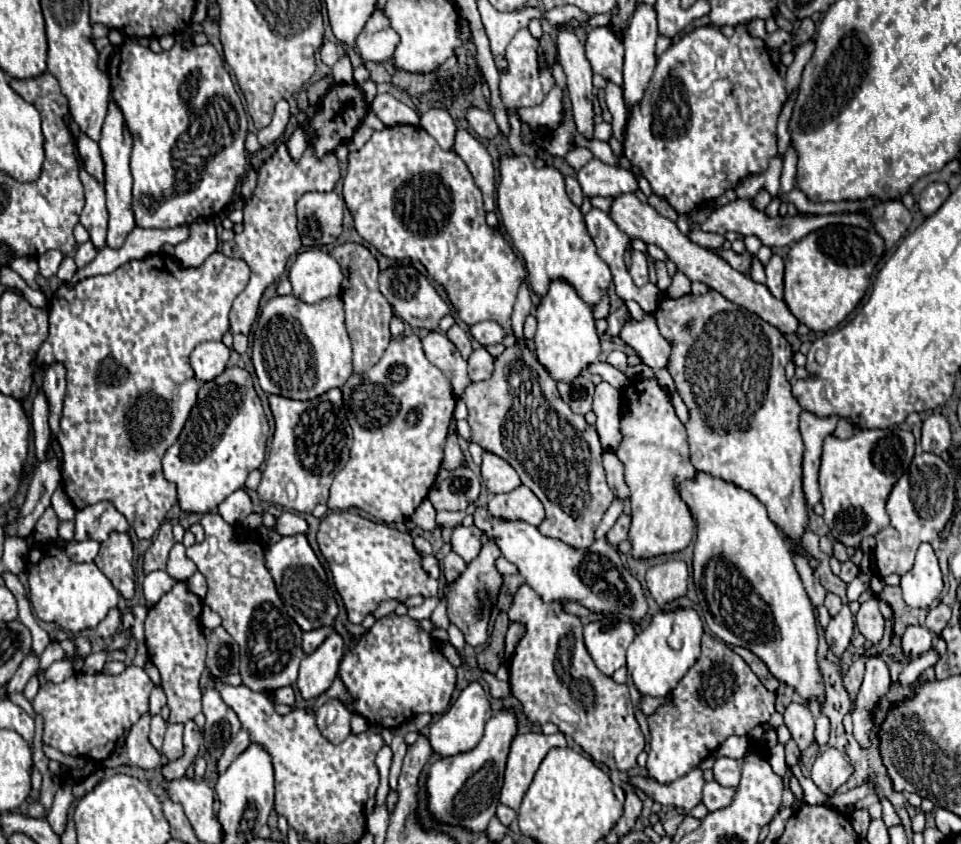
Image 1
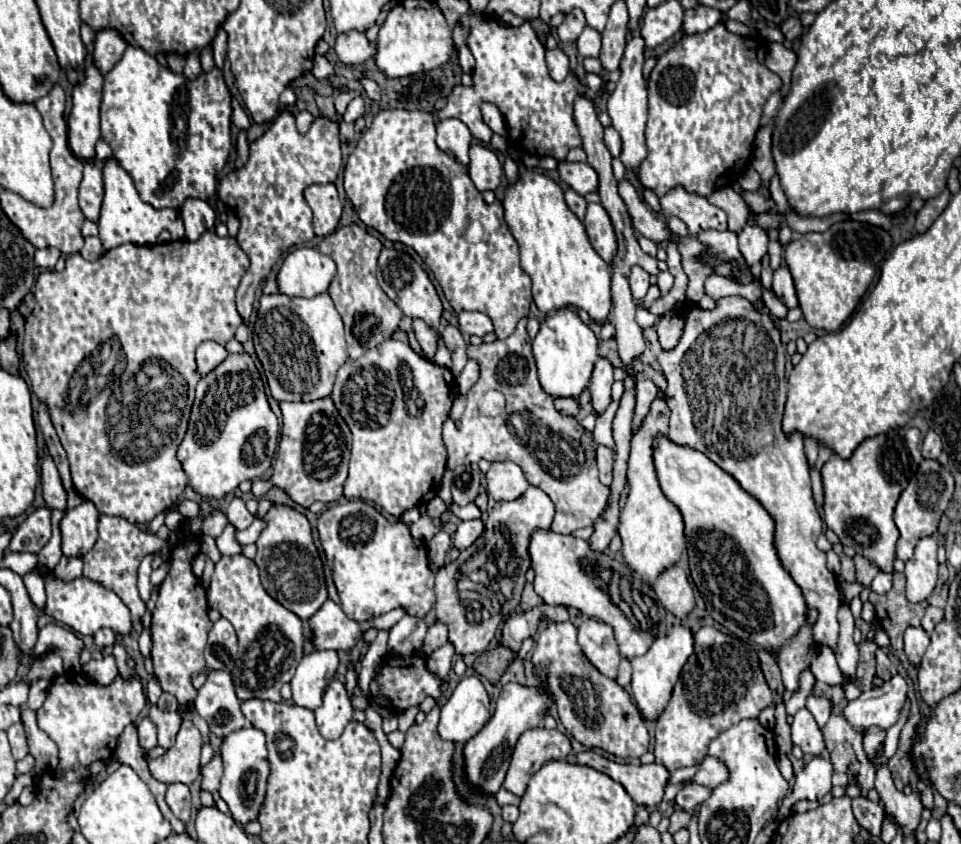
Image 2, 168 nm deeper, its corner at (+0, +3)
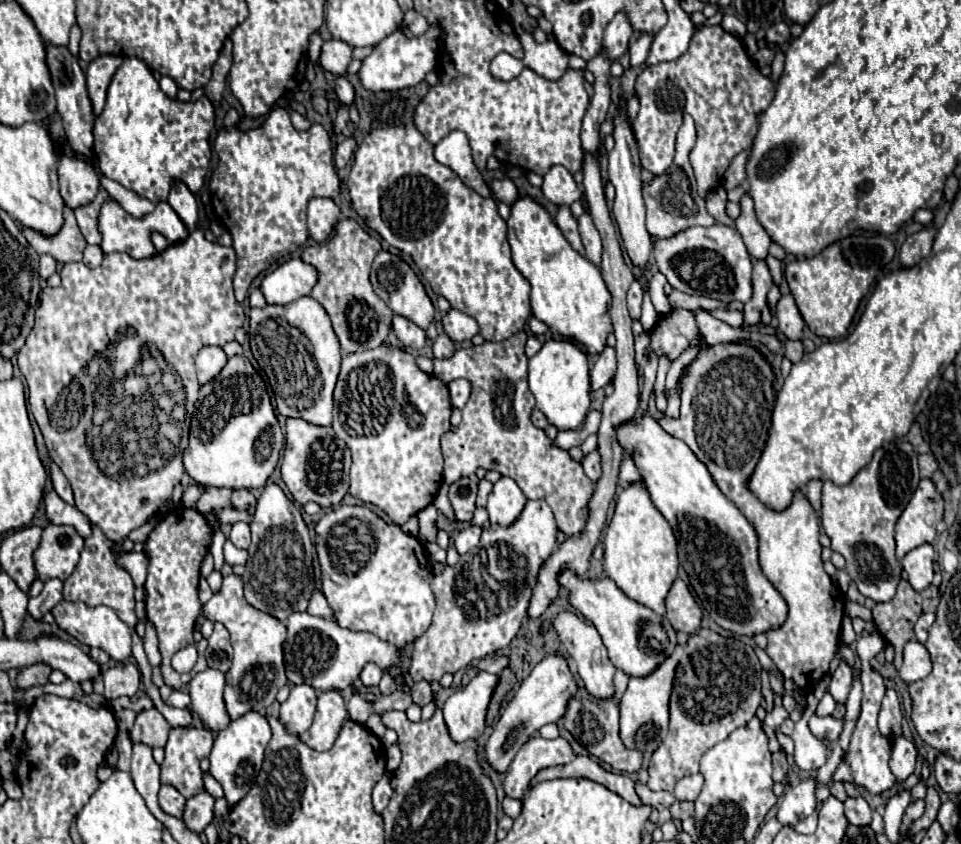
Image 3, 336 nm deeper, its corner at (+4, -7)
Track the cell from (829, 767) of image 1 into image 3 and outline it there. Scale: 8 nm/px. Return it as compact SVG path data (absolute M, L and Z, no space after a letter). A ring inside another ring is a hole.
M809 778L809 780L801 780L797 786L791 786L791 788L785 790L785 794L781 796L779 806L777 806L777 820L783 826L793 826L799 820L807 818L813 810L815 810L815 780Z

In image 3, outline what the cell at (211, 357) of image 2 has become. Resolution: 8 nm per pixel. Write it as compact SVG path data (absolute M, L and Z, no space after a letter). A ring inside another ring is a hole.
M207 346L201 348L197 354L197 376L199 376L199 384L207 384L209 380L213 380L223 364L227 364L227 356L223 352L221 346Z

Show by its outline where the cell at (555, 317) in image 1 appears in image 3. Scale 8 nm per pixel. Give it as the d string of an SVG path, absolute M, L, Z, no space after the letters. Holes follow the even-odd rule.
M547 340L543 348L529 358L529 390L537 398L537 408L557 430L577 430L589 410L589 364L585 352L565 340Z

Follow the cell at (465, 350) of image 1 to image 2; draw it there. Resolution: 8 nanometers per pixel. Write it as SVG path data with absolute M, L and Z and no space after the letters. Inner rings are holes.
M447 324L445 330L441 332L441 338L443 338L443 342L445 342L445 346L447 346L447 350L451 352L451 358L453 358L451 372L461 374L463 366L467 364L467 342L465 342L461 330L457 326Z

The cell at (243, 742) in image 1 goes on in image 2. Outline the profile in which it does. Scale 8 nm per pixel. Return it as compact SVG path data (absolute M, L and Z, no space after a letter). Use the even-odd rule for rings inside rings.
M215 752L213 760L203 766L201 770L201 788L209 790L209 792L215 792L219 788L219 780L221 780L221 774L223 774L223 760L221 760L221 754Z

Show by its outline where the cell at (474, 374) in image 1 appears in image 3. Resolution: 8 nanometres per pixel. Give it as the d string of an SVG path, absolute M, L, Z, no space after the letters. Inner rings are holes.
M459 378L459 380L449 382L447 388L449 388L449 394L451 394L451 404L453 404L455 408L463 408L463 406L467 404L467 400L469 400L471 384L469 384L467 380Z

